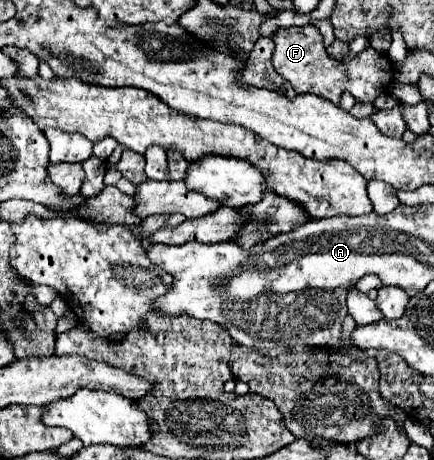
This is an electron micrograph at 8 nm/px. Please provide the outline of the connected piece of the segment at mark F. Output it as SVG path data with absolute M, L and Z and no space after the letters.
M303 25L303 27L279 27L273 35L269 35L275 43L273 51L273 67L275 71L287 79L297 93L315 93L321 97L327 97L339 104L340 96L349 91L357 101L361 103L373 103L385 89L387 69L391 73L391 61L373 47L367 47L365 51L357 53L355 57L347 61L337 61L327 55L327 49L323 47L321 33L315 25Z

